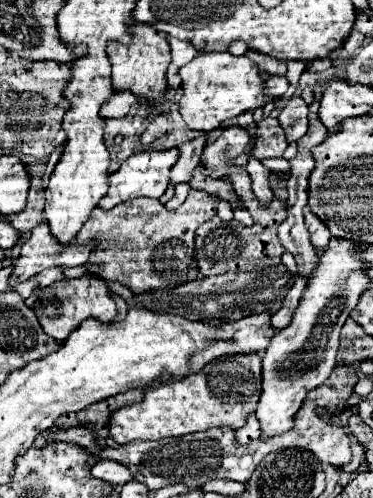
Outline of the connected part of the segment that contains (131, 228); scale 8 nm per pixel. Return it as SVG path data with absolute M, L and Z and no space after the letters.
M189 190L189 196L177 210L167 210L159 200L139 198L127 204L117 204L111 210L97 206L85 226L79 230L77 242L97 240L95 250L87 260L87 270L103 280L113 280L135 294L177 288L199 278L195 258L195 230L215 216L215 196Z

